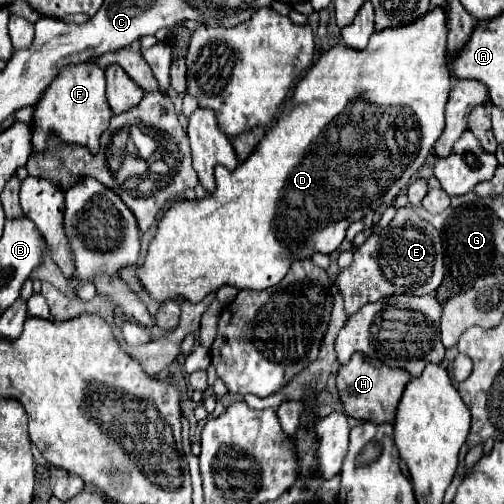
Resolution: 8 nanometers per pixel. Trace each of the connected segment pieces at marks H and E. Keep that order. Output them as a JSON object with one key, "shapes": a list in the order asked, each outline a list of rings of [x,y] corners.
{"shapes":[[[[355,352],[349,364],[339,366],[337,370],[339,400],[343,402],[345,414],[351,418],[373,422],[373,424],[393,422],[397,404],[401,400],[401,392],[405,390],[409,380],[411,380],[409,372],[401,368],[389,368],[387,364],[381,364],[381,360],[373,360],[369,356],[361,356],[361,352]]],[[[399,208],[397,216],[383,232],[371,234],[355,248],[353,264],[339,272],[337,286],[341,288],[347,316],[351,316],[363,304],[377,302],[391,294],[431,294],[441,284],[443,274],[443,242],[439,232],[413,210]]]]}

